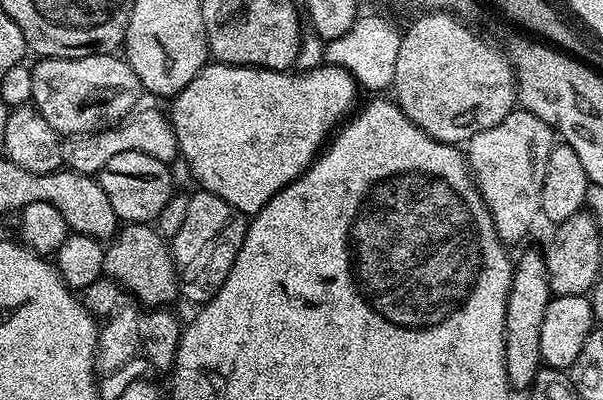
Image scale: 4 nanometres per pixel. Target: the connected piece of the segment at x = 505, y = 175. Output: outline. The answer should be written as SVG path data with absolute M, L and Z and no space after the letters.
M522 109L511 111L493 129L485 129L467 140L467 166L504 243L521 242L530 233L535 218L540 218L541 187L545 185L549 153L556 145L557 136L551 127L541 117L533 117L533 113Z

